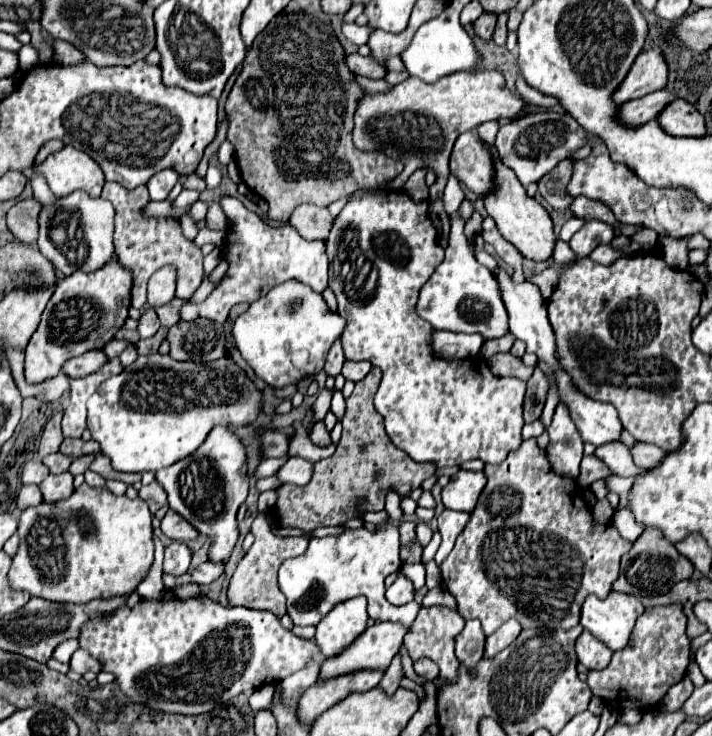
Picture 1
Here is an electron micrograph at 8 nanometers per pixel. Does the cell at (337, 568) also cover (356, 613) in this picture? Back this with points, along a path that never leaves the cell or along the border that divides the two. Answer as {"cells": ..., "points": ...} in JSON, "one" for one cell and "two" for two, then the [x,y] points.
{"cells":"two","points":[[316,626],[324,618],[324,615],[327,615],[332,610],[332,607],[357,596],[364,596],[367,599],[369,617]]}

